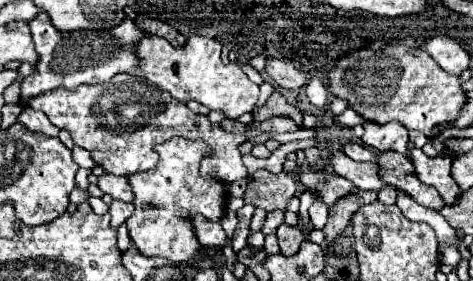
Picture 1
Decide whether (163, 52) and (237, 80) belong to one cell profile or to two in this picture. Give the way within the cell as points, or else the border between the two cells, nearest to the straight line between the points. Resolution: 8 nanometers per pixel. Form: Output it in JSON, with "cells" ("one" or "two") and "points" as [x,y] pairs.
{"cells":"one","points":[[200,65]]}

